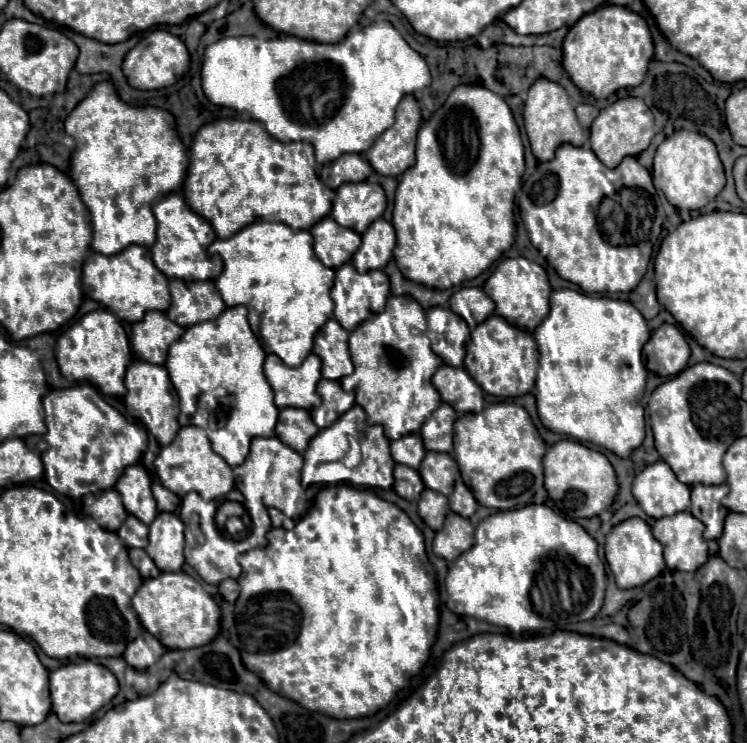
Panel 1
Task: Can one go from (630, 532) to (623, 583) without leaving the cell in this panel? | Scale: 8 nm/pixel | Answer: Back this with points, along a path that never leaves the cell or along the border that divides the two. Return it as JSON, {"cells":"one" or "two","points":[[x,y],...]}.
{"cells":"one","points":[[621,530],[625,578]]}

